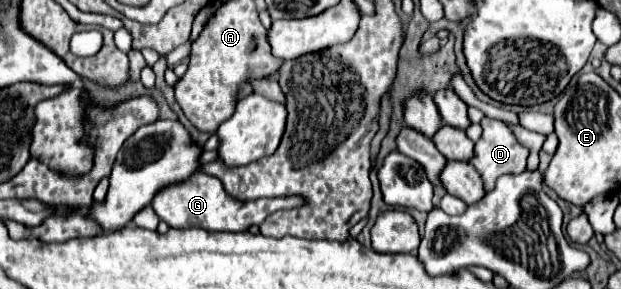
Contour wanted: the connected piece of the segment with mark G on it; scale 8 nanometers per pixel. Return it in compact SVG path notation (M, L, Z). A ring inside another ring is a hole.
M203 171L193 173L183 183L175 183L169 187L163 187L153 197L153 211L161 221L165 221L169 227L175 229L207 229L207 231L247 231L251 225L261 225L263 219L279 209L291 209L299 207L303 201L297 197L287 199L257 199L257 201L239 201L227 191L223 191L223 183L217 177L211 177Z

